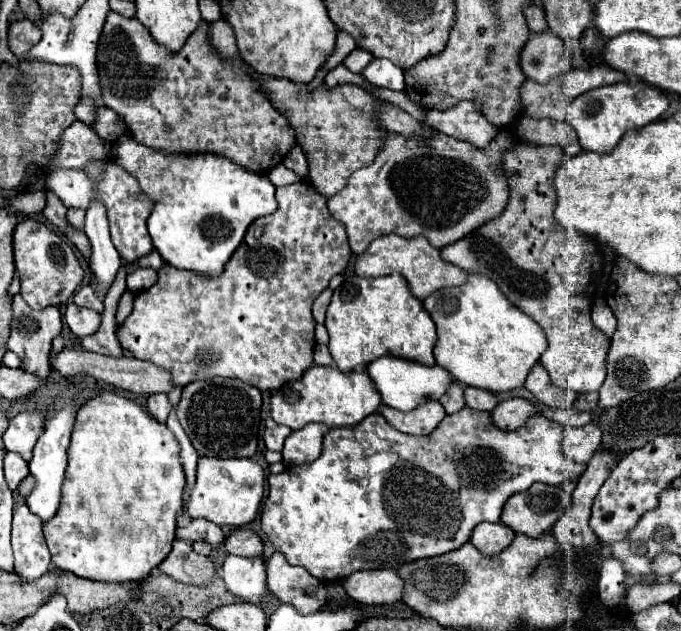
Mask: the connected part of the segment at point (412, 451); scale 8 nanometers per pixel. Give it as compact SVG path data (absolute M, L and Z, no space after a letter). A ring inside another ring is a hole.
M467 406L463 410L451 414L451 416L445 416L441 420L441 424L429 436L409 436L409 434L403 434L403 432L397 432L395 428L391 428L385 422L385 418L381 414L371 414L353 428L333 428L333 430L329 430L327 436L325 436L325 442L323 442L323 452L317 460L313 460L309 464L303 464L303 466L289 466L289 468L285 468L285 472L281 472L277 476L275 474L269 476L269 494L267 494L267 500L263 504L263 512L261 512L261 526L263 526L263 532L267 534L267 538L271 540L271 544L275 546L275 550L281 550L281 554L285 556L285 560L289 564L299 564L299 566L307 568L309 574L315 576L321 582L341 580L341 578L347 578L351 572L357 572L357 570L373 570L373 568L393 568L393 570L397 570L405 562L419 560L419 558L429 558L429 556L439 556L439 554L447 554L451 550L457 550L459 546L463 546L469 540L473 528L479 522L497 522L499 520L503 504L511 494L523 492L535 482L557 486L557 484L565 482L565 474L567 474L567 480L579 476L585 470L585 466L575 464L575 462L565 458L565 454L561 450L561 434L563 434L561 424L557 424L553 420L547 420L545 416L531 418L525 428L504 432L494 425L489 412L475 412ZM377 452L395 454L395 464L385 472L381 472L377 476L371 476L371 482L367 486L363 486L363 484L359 484L359 480L367 476L367 470L369 470L367 456L377 454Z

